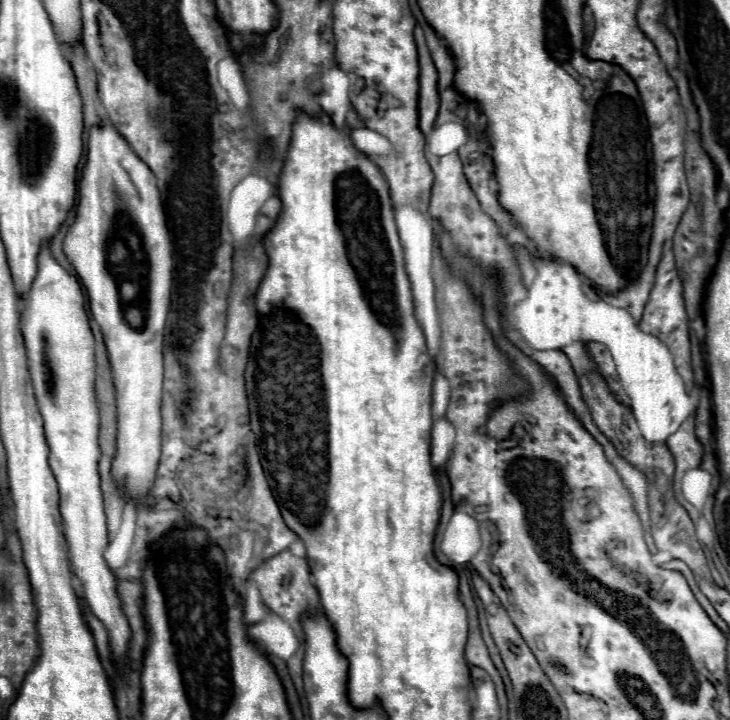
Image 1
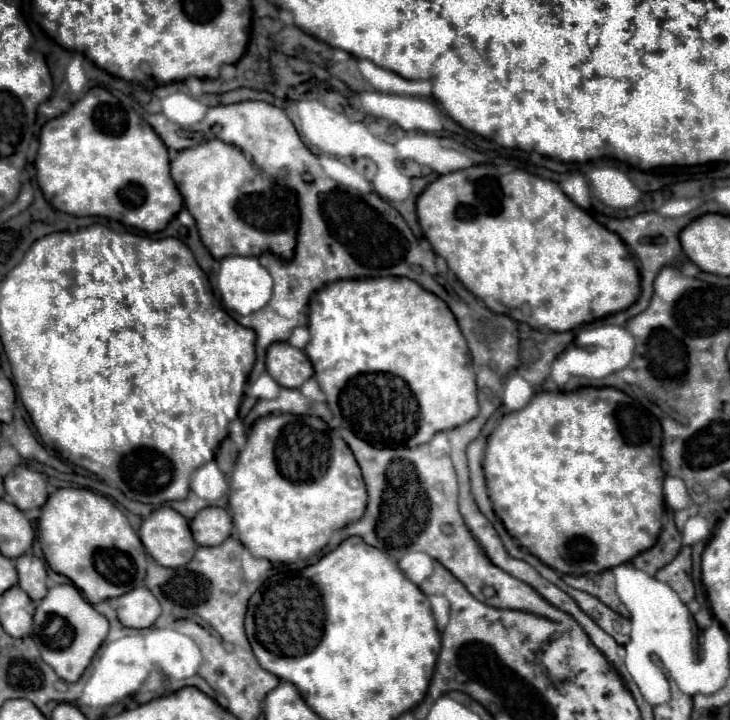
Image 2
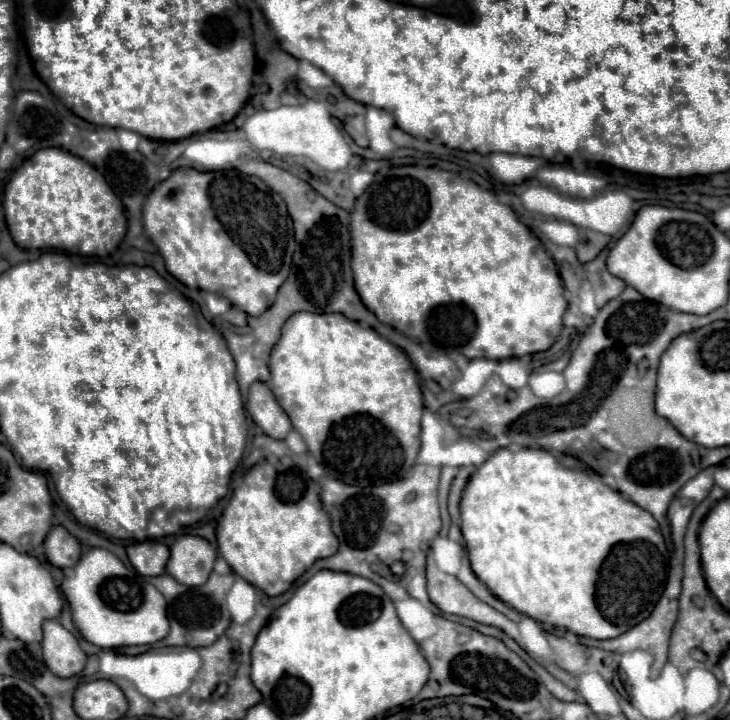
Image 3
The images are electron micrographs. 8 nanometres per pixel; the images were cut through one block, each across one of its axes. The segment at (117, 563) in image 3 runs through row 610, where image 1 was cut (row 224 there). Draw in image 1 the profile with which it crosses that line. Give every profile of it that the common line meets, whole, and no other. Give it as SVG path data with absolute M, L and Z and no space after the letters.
M108 124L92 128L88 140L88 162L80 180L80 198L76 220L64 238L64 254L78 272L88 298L90 312L98 322L108 350L112 378L118 402L116 460L112 474L124 494L138 502L154 484L160 458L160 392L162 392L162 342L170 310L172 290L172 242L166 228L166 216L150 168L132 152L128 142Z

